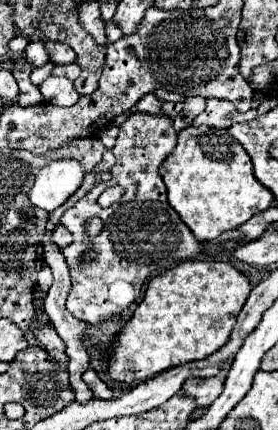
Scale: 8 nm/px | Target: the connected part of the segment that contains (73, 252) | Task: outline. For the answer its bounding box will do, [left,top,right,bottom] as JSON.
[61,111,203,325]

